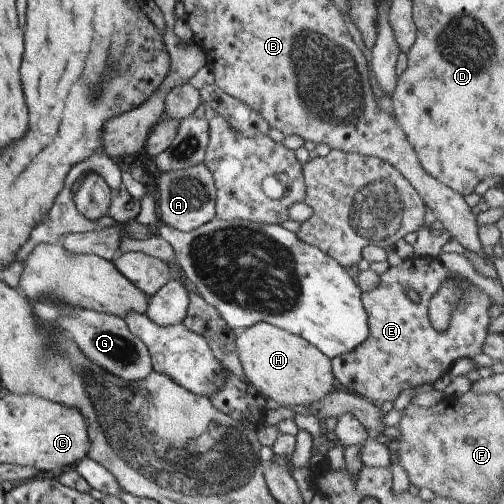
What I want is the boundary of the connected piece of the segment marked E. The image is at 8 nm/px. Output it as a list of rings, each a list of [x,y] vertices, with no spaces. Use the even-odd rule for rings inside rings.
[[[411,256],[404,258],[399,266],[389,267],[378,277],[378,285],[373,290],[360,291],[360,299],[366,314],[367,336],[352,351],[347,351],[330,361],[336,386],[361,395],[370,402],[379,405],[387,400],[393,401],[404,390],[416,388],[422,384],[431,385],[438,377],[449,372],[449,368],[455,360],[470,358],[481,353],[481,345],[487,336],[487,325],[490,320],[487,316],[487,309],[490,306],[488,297],[466,279],[460,279],[455,273],[448,271],[438,257]],[[447,277],[453,277],[460,282],[462,298],[451,313],[447,330],[439,332],[429,322],[428,304],[439,285],[442,285]],[[404,287],[411,288],[418,294],[417,304],[413,304],[403,293]]]

